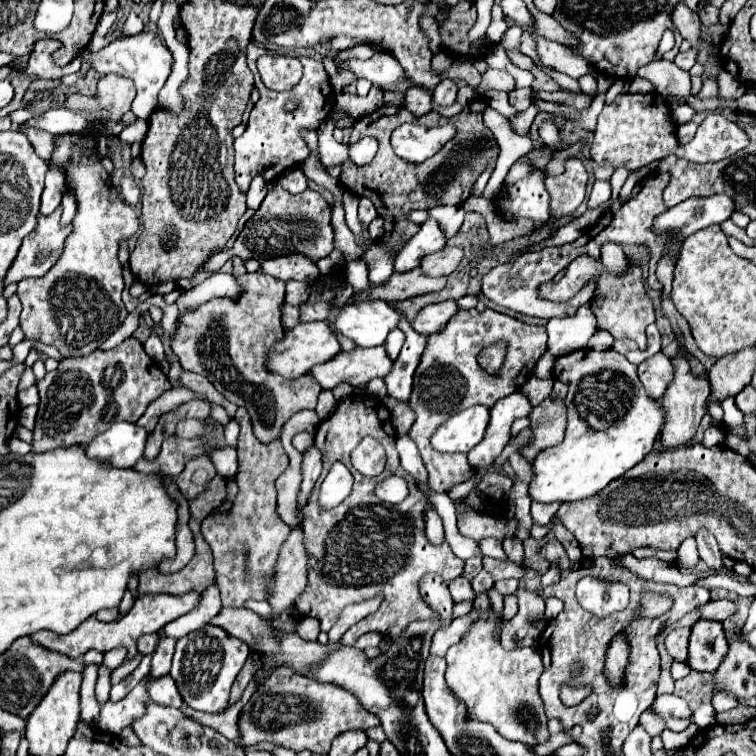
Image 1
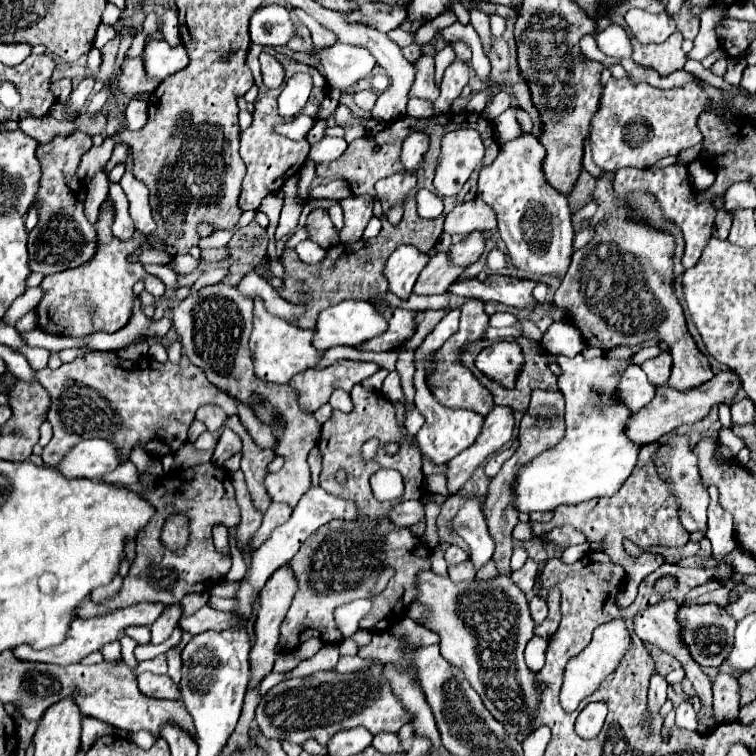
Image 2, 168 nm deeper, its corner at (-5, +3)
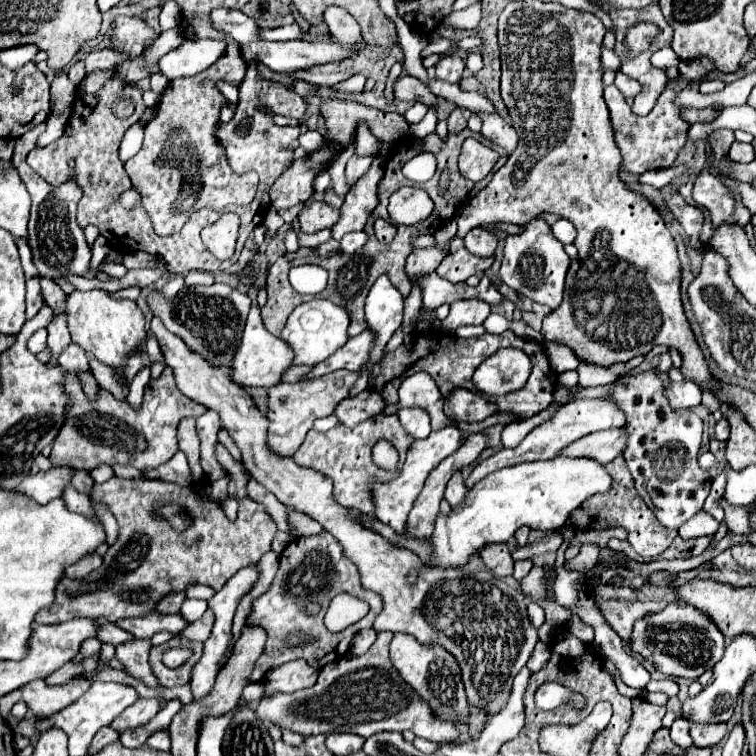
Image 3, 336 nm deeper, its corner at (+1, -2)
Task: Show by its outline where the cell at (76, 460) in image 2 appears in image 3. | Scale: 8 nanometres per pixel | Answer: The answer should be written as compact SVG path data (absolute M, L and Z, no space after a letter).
M70 465L52 467L48 471L38 471L36 475L26 477L16 487L16 491L20 491L20 493L36 499L40 505L44 505L56 497L62 497L64 489L70 485L74 473L76 473L76 469Z

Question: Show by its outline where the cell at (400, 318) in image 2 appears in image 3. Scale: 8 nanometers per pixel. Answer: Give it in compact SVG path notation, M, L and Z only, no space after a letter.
M362 331L360 335L348 339L348 343L344 347L340 347L334 355L330 355L330 359L318 363L306 379L320 377L320 375L330 373L334 369L348 369L348 371L362 369L370 359L370 351L374 347L374 341L376 341L374 331Z

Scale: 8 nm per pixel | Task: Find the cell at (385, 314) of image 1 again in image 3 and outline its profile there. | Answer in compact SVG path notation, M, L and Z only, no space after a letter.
M312 299L292 311L280 337L294 349L294 365L316 365L348 341L348 325L350 315L344 307L334 305L330 299Z

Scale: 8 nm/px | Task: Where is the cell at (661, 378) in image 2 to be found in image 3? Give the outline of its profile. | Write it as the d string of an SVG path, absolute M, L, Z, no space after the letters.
M670 367L668 377L670 377L670 385L664 387L664 395L670 403L670 407L674 407L674 411L700 405L702 391L696 383L682 383L682 373L676 367Z

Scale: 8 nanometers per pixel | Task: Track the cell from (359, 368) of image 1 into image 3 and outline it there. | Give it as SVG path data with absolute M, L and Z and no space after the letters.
M338 369L316 379L306 379L298 383L280 383L280 385L270 387L268 389L268 407L270 407L268 443L272 451L276 451L278 455L288 455L288 457L294 455L294 451L302 445L302 439L306 437L306 433L312 429L314 419L332 415L336 403L350 393L358 377L360 377L358 371Z

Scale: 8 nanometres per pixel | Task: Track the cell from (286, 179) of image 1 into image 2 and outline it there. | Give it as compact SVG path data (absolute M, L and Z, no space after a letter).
M332 180L326 185L319 185L310 190L309 196L314 199L332 199L340 201L351 195L351 189L345 180Z

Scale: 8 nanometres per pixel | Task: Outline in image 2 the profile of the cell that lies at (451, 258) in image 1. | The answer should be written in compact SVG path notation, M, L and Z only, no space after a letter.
M474 230L462 242L452 246L450 256L458 266L470 266L484 254L484 250L486 250L486 236L482 230Z

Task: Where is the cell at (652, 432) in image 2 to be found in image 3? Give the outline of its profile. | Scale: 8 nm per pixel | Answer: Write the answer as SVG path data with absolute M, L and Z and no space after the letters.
M624 427L604 429L604 431L596 431L574 441L566 449L562 449L562 455L592 457L592 459L598 459L602 465L606 465L614 457L626 451L626 441L628 441L628 433L624 431Z

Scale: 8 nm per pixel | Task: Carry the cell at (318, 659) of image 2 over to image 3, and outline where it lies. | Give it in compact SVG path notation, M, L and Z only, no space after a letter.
M264 682L249 683L242 692L241 699L244 702L256 705L260 702L260 699L264 693L264 689L265 689Z

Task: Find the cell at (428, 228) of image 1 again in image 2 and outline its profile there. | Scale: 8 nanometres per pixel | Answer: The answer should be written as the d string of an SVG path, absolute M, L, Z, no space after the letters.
M400 246L384 264L388 290L400 300L408 300L420 270L428 264L430 254L418 252L414 246Z

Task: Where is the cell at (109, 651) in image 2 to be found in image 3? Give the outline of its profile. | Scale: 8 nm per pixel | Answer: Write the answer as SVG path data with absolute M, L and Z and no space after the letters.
M90 639L90 641L82 643L80 655L82 655L84 659L88 659L88 657L94 657L94 655L100 655L100 649L102 649L102 641L100 641L100 639Z

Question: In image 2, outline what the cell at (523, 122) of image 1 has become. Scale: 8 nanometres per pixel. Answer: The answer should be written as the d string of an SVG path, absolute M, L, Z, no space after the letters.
M508 108L504 114L500 114L494 120L494 134L496 134L498 144L512 140L520 132L520 124L516 122L516 110L518 108Z

